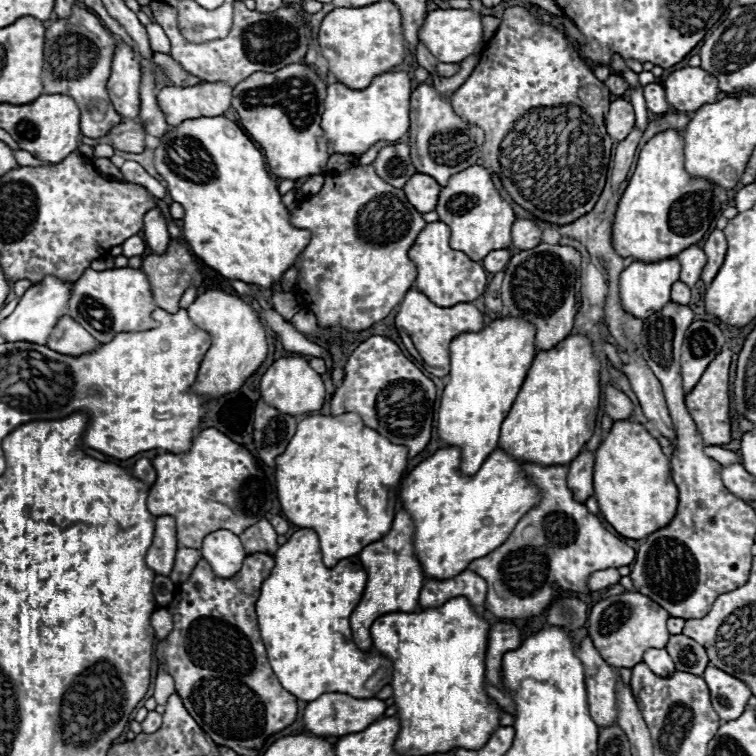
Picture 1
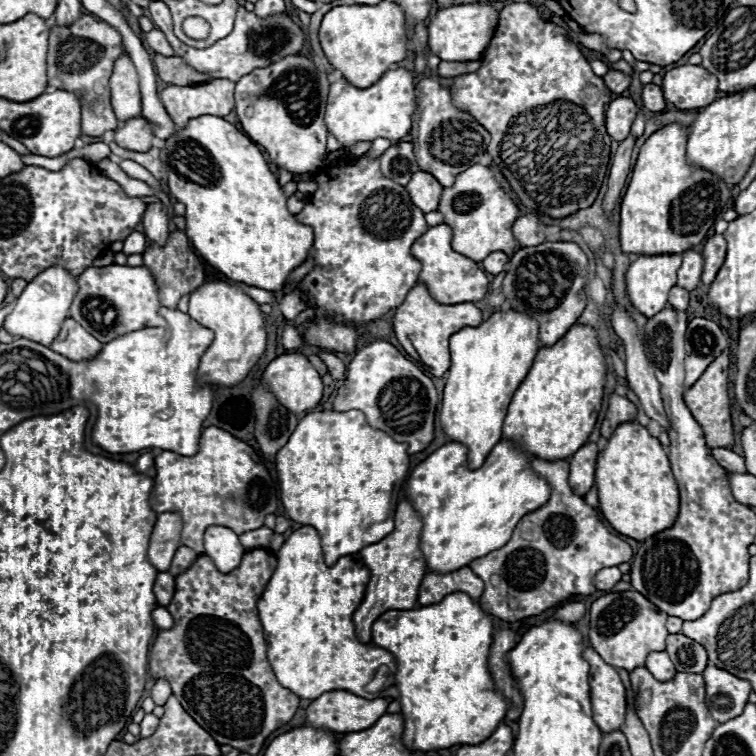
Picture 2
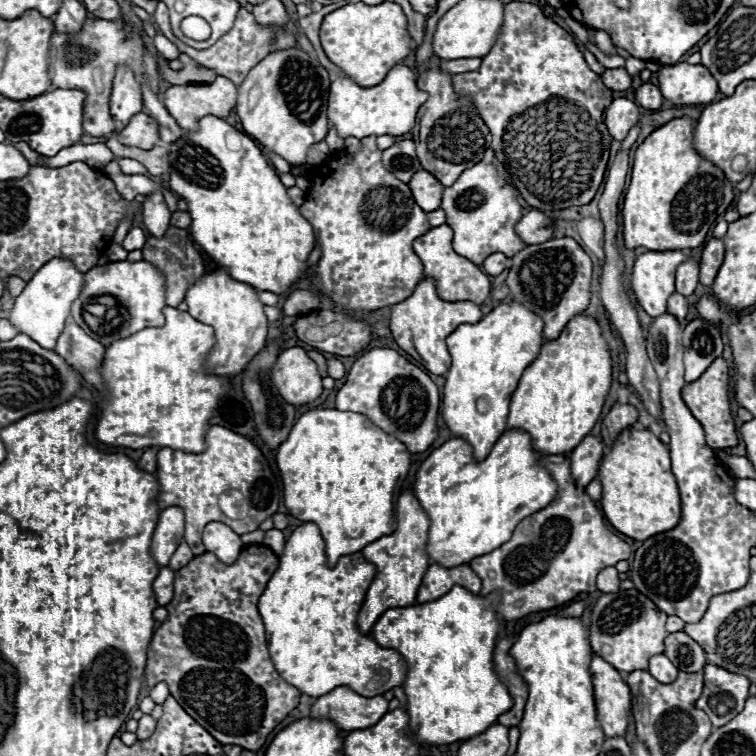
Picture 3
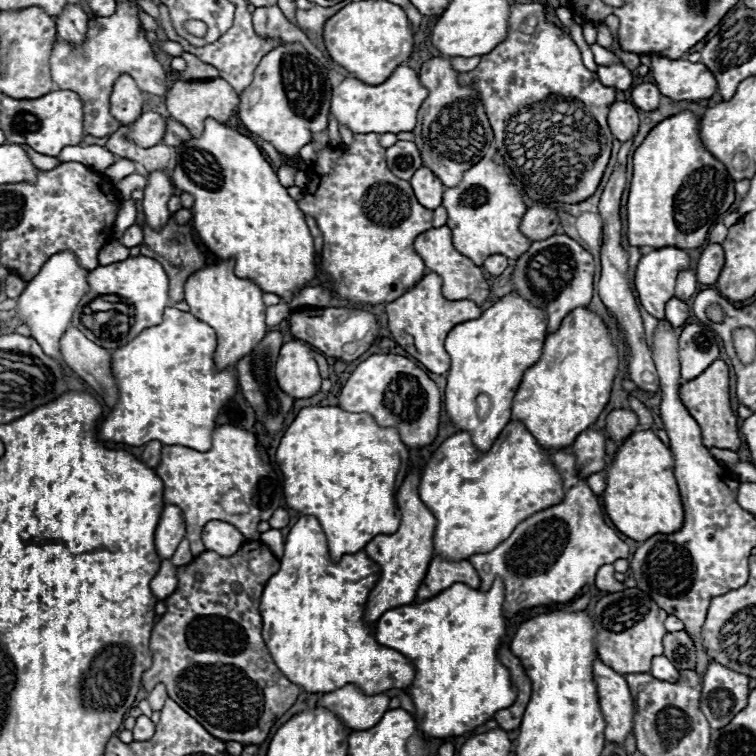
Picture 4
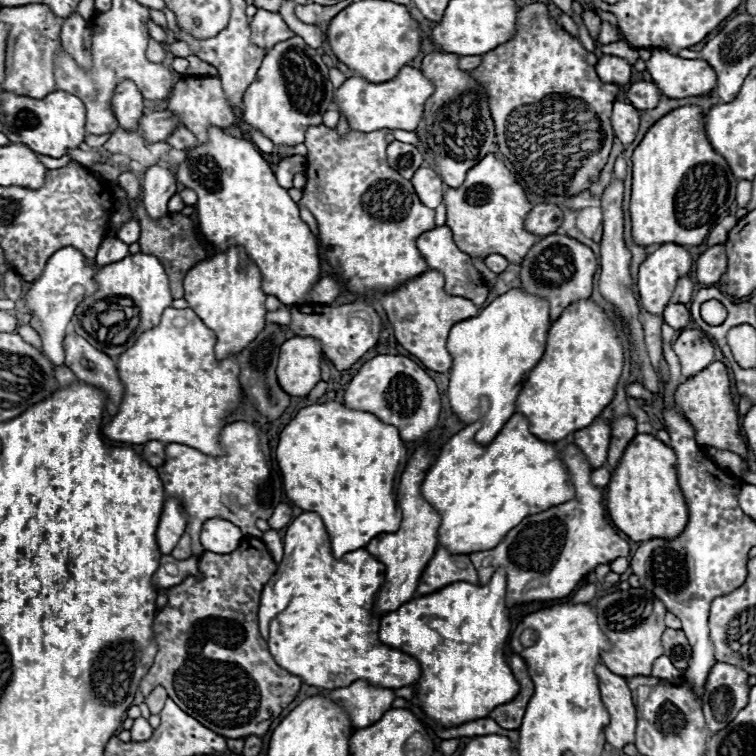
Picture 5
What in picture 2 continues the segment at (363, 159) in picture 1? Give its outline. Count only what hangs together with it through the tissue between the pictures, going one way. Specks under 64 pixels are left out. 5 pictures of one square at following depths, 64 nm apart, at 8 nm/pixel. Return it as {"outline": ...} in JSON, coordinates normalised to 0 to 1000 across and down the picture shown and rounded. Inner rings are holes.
{"outline":[[[497,183],[491,190],[487,206],[491,209],[501,208],[511,197],[519,193],[519,188],[511,183]]]}

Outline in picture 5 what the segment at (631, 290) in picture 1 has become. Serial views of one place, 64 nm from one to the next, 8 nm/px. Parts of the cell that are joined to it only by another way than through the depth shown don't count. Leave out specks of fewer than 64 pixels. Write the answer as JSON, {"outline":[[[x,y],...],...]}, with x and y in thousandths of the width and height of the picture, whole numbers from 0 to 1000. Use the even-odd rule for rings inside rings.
{"outline":[[[876,323],[865,336],[857,336],[857,341],[847,349],[844,354],[844,386],[847,386],[847,397],[849,405],[868,418],[876,418],[878,405],[886,399],[892,378],[897,373],[897,368],[913,362],[915,354],[915,339],[910,336],[907,328],[894,325],[894,323]]]}

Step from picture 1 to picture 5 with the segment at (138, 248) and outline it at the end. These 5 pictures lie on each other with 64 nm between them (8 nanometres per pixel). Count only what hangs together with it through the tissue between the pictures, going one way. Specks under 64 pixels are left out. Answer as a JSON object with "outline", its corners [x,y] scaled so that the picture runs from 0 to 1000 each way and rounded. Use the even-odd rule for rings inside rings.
{"outline":[[[169,291],[159,304],[156,304],[156,317],[161,317],[164,323],[180,323],[185,315],[185,296],[183,291]]]}

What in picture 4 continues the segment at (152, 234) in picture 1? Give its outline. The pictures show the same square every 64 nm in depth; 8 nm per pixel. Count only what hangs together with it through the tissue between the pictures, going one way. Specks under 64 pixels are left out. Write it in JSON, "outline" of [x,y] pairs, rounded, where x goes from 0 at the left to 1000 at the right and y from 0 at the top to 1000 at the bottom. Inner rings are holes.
{"outline":[[[198,228],[196,230],[196,246],[190,249],[190,286],[193,286],[193,296],[201,304],[214,304],[214,299],[225,291],[225,280],[222,280],[222,262],[230,257],[230,246],[225,241],[225,233],[220,228]]]}

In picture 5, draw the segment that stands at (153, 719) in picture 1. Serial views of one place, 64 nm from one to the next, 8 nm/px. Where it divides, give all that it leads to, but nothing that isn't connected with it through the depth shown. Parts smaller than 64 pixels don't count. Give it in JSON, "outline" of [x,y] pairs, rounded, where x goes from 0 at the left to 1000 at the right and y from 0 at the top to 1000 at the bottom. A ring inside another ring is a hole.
{"outline":[[[185,947],[185,950],[177,952],[177,960],[175,960],[172,968],[175,968],[175,979],[177,979],[177,981],[190,981],[190,979],[196,979],[196,976],[201,974],[204,966],[201,966],[201,960],[196,958],[196,952]]]}

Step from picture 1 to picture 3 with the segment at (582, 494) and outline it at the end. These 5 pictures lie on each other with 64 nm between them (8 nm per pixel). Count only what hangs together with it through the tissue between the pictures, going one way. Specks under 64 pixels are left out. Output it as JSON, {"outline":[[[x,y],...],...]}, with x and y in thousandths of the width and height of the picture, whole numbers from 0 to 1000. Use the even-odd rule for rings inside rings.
{"outline":[[[775,577],[762,595],[754,598],[754,611],[757,611],[757,635],[762,638],[765,646],[775,646],[791,624],[791,614],[799,603],[796,585],[786,577]]]}

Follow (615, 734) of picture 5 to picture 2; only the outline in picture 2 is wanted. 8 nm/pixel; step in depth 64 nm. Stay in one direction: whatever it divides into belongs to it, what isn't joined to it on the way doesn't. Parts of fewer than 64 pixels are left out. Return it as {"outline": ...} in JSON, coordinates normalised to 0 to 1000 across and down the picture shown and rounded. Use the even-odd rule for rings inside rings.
{"outline":[[[772,857],[772,873],[780,878],[780,926],[786,955],[796,968],[823,960],[828,942],[828,910],[812,881],[802,878],[786,857]]]}

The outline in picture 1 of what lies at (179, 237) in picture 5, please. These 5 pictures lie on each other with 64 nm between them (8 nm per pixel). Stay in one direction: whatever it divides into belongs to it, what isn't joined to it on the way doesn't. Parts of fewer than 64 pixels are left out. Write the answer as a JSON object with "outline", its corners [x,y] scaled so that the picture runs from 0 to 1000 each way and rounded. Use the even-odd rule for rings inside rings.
{"outline":[[[230,315],[220,331],[220,336],[209,339],[209,336],[198,336],[190,341],[188,347],[188,360],[196,365],[198,370],[198,381],[201,381],[201,392],[204,392],[204,402],[214,410],[222,410],[225,415],[233,415],[235,413],[235,399],[243,389],[243,384],[251,378],[251,376],[265,376],[270,368],[267,368],[267,360],[262,354],[262,349],[257,349],[257,336],[249,331],[246,320],[241,315]]]}

